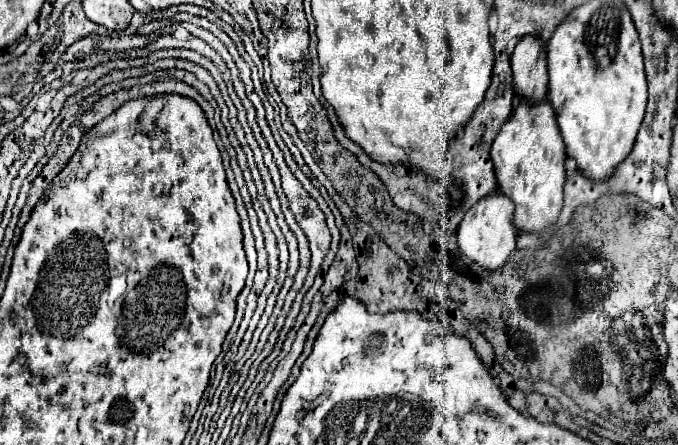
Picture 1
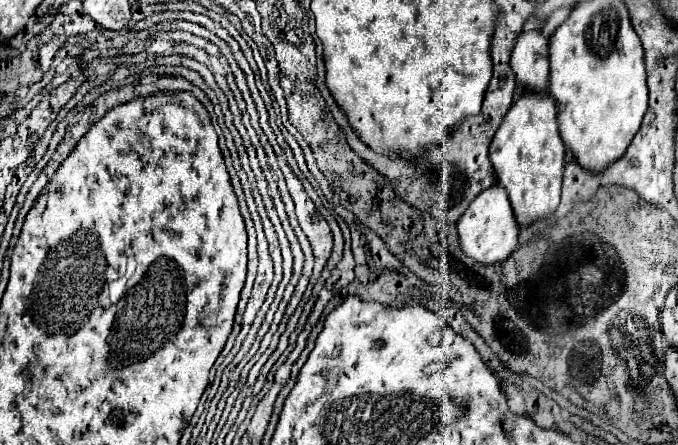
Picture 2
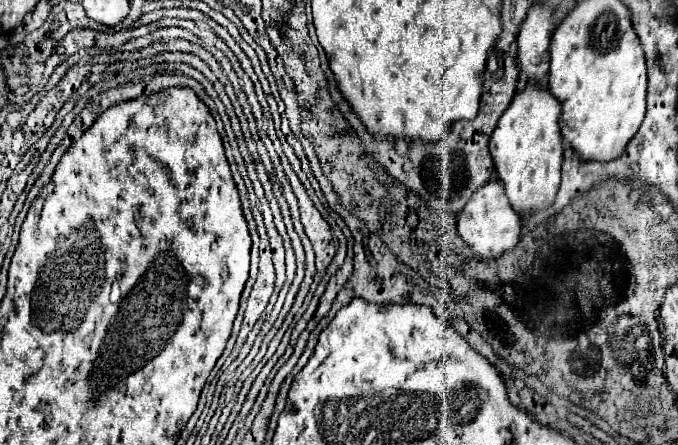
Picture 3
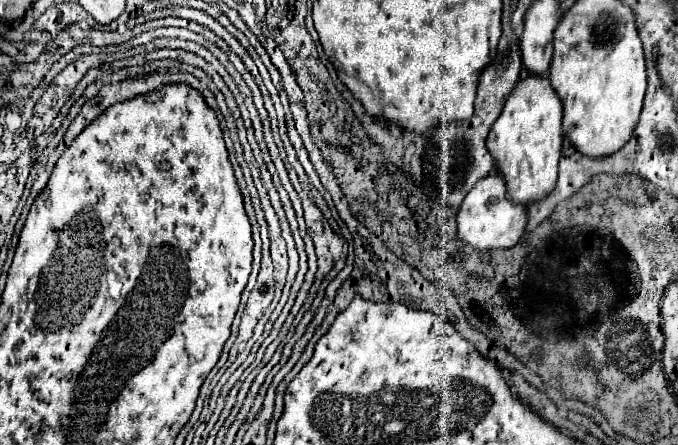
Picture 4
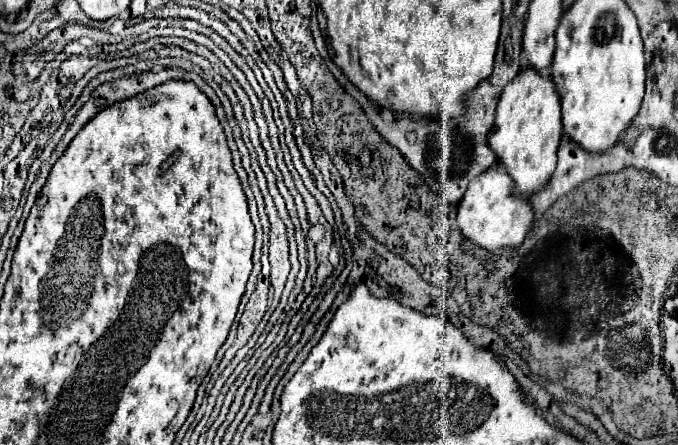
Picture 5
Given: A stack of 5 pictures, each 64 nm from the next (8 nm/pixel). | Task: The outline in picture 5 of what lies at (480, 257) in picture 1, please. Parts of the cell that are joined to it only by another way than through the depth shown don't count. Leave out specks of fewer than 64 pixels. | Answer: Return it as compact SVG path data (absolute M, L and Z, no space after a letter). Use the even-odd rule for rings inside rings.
M494 164L488 172L484 172L484 176L476 176L458 204L458 228L462 236L486 250L520 246L532 226L532 220L532 206L528 206L526 198L512 194L512 180L508 172L504 172L502 164Z

